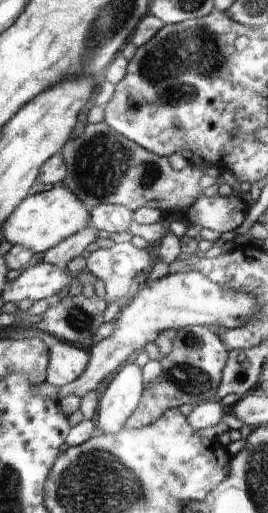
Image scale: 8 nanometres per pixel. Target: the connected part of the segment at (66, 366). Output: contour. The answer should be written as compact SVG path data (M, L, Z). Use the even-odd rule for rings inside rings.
M61 341L50 345L53 362L49 362L47 382L56 388L77 380L87 368L90 350Z

